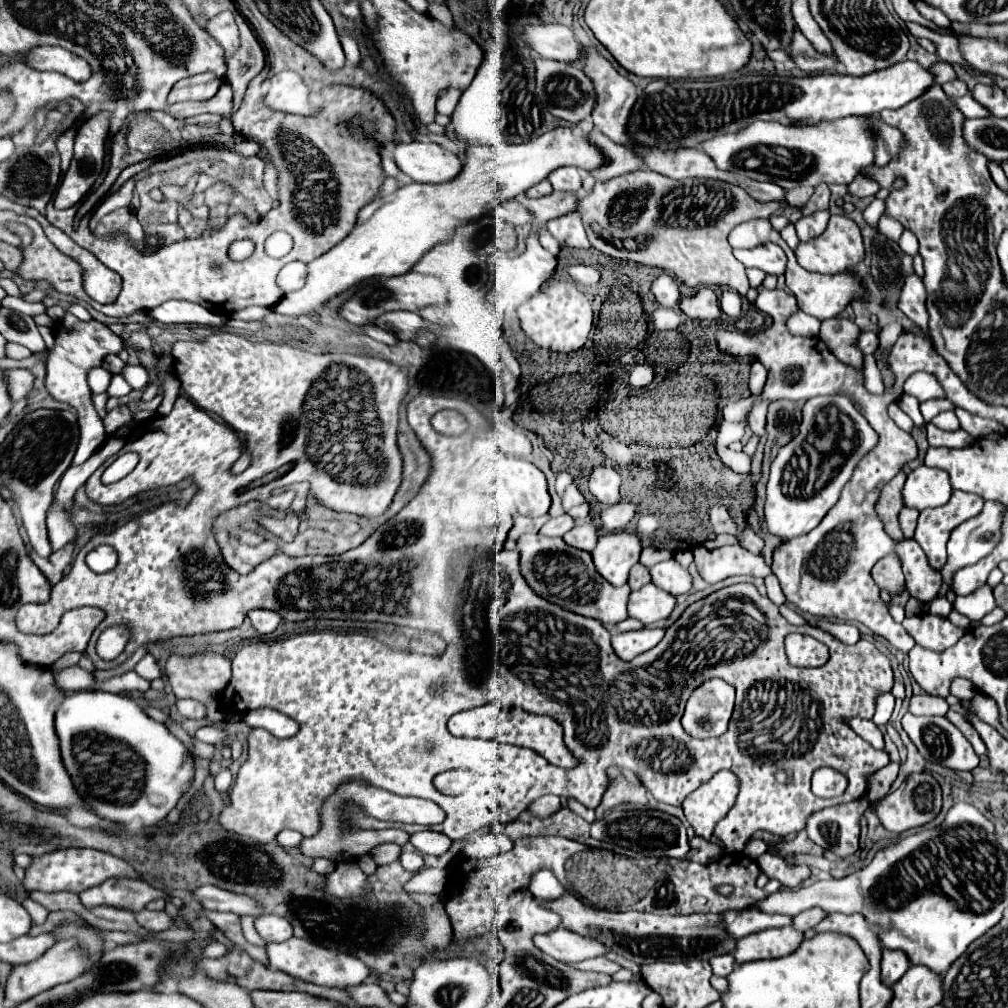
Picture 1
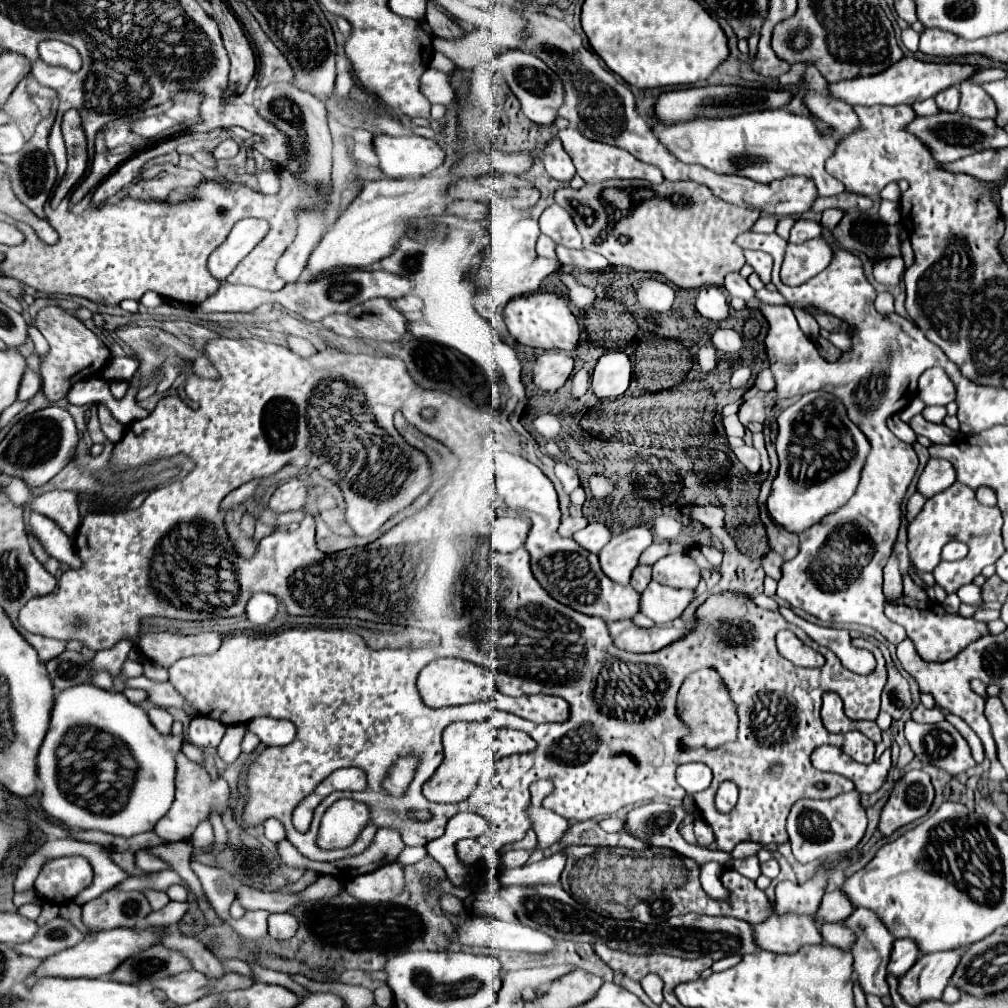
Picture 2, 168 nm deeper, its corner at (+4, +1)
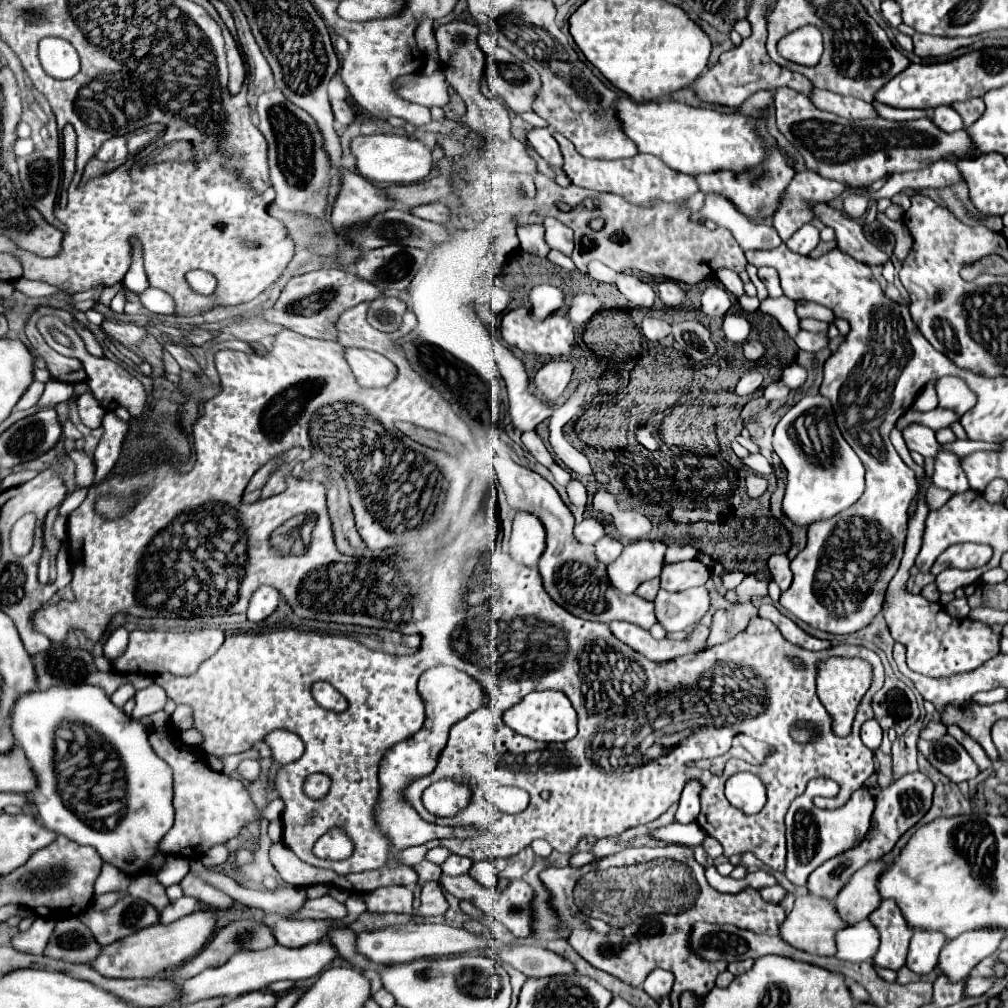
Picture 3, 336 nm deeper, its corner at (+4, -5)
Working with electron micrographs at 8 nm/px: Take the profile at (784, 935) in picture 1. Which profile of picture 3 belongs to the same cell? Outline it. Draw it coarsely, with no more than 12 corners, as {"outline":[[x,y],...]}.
{"outline":[[800,896],[780,928],[790,946],[834,956],[846,928],[832,902]]}

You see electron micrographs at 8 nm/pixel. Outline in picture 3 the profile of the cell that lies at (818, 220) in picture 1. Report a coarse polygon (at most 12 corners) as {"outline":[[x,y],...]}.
{"outline":[[802,226],[786,240],[798,254],[810,254],[820,242],[818,228]]}

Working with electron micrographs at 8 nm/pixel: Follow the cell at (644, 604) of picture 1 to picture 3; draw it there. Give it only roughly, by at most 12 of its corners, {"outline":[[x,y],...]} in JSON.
{"outline":[[658,590],[658,624],[666,632],[692,628],[710,608],[708,590]]}

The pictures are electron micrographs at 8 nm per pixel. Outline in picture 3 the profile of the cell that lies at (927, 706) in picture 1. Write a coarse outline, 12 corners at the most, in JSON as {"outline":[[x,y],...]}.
{"outline":[[940,720],[928,722],[920,736],[938,740],[946,734],[946,726]]}

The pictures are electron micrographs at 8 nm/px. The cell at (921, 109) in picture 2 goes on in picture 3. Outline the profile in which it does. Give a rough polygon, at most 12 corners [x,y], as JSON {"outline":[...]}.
{"outline":[[872,102],[886,120],[906,122],[926,118],[928,110],[898,110]]}

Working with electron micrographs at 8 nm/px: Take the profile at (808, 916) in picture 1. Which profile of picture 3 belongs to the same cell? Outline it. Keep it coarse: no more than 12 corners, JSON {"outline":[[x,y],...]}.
{"outline":[[882,862],[866,864],[834,898],[848,926],[878,908]]}

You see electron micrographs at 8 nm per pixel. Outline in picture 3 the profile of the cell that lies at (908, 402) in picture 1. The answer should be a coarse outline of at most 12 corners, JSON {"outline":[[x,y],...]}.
{"outline":[[957,439],[941,448],[959,457],[999,450],[998,443]]}

